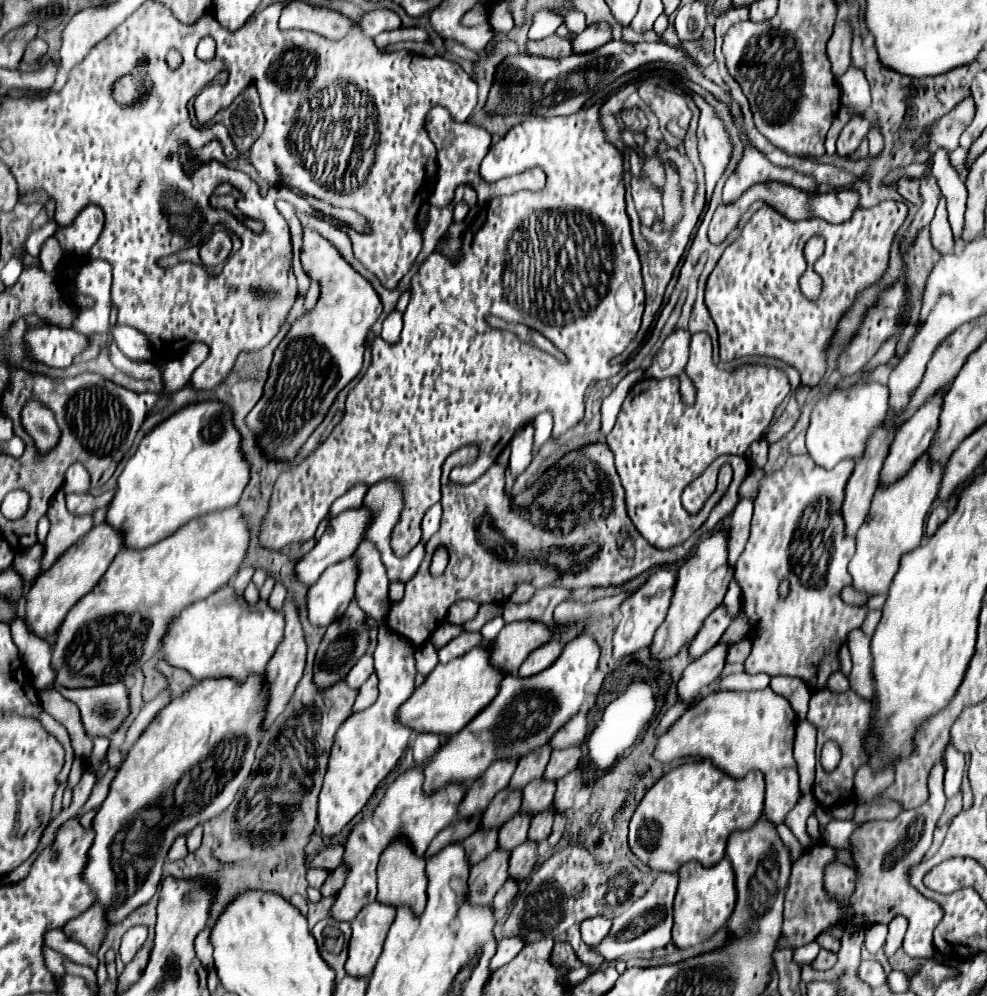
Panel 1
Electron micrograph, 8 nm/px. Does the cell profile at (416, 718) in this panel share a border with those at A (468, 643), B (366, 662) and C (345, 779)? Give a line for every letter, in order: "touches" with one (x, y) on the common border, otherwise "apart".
A: touches (461, 655)
B: apart
C: touches (397, 711)

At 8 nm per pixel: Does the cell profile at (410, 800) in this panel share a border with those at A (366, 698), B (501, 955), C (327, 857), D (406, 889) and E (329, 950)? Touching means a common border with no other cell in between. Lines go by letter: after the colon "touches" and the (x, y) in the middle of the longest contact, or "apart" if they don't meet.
A: apart
B: apart
C: touches (343, 854)
D: touches (381, 855)
E: touches (338, 920)

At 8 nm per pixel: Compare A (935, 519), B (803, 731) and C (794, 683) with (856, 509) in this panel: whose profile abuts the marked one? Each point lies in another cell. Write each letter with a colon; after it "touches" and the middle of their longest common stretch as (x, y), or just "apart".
A: apart
B: apart
C: apart

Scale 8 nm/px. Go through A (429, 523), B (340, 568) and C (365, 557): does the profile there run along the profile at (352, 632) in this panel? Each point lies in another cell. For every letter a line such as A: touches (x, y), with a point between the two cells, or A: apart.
A: apart
B: touches (340, 616)
C: touches (360, 608)

